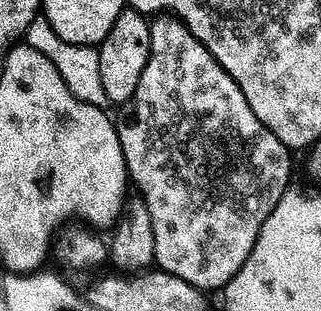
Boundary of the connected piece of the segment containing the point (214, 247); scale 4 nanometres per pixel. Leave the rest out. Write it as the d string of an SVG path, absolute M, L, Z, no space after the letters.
M158 16L151 21L150 31L152 32L152 52L148 60L148 68L144 68L144 76L140 76L140 84L136 88L133 100L128 103L130 115L118 126L120 144L124 148L126 157L126 167L130 169L130 179L133 185L140 191L140 196L145 200L148 212L151 213L152 227L155 233L155 263L157 269L165 274L176 276L188 284L192 284L196 289L203 292L210 290L226 290L230 281L239 274L248 264L248 256L256 248L256 240L272 212L280 204L280 200L291 189L290 177L294 174L294 162L291 150L280 140L274 142L274 166L272 166L272 140L264 146L266 160L262 162L262 168L256 176L256 188L246 188L244 194L250 196L224 196L224 192L216 192L216 184L208 188L208 184L202 184L198 176L190 176L192 172L182 170L182 158L176 158L176 148L170 146L170 138L158 136L154 132L156 128L162 126L162 130L170 124L170 112L176 104L176 92L200 92L200 82L212 84L212 80L218 80L222 84L222 73L225 68L218 63L208 52L208 48L181 22L179 18L173 16Z

